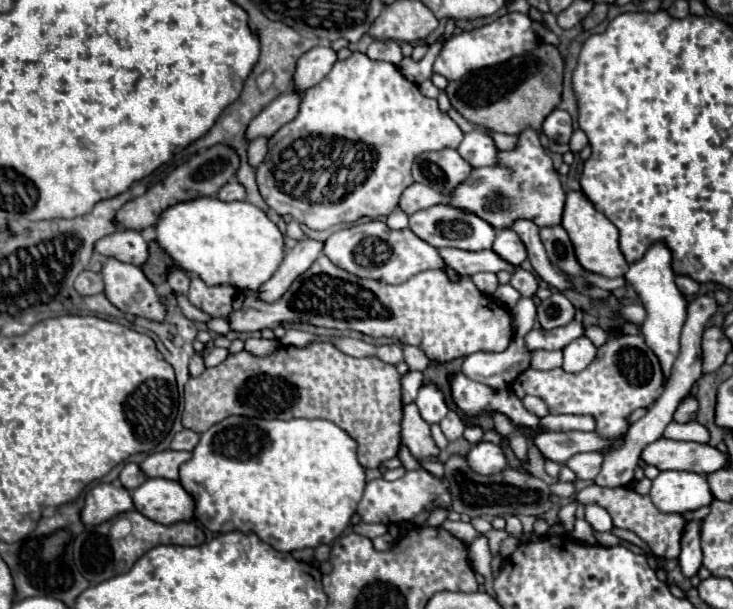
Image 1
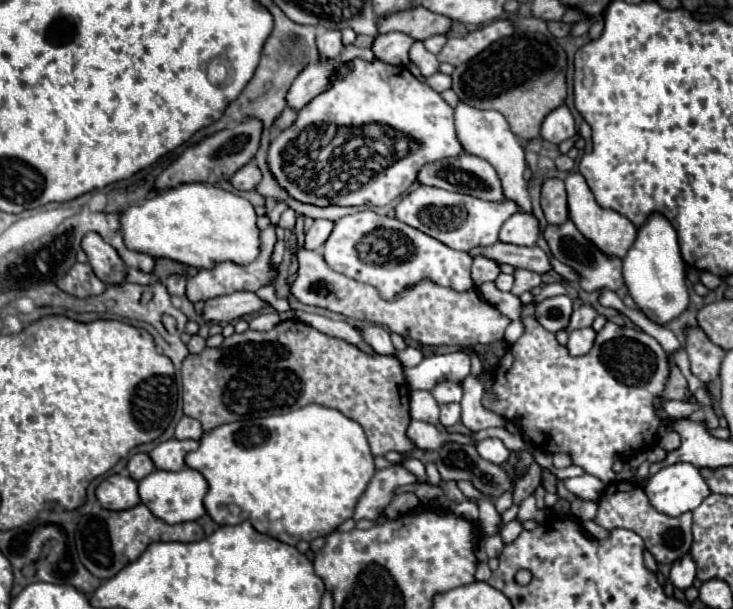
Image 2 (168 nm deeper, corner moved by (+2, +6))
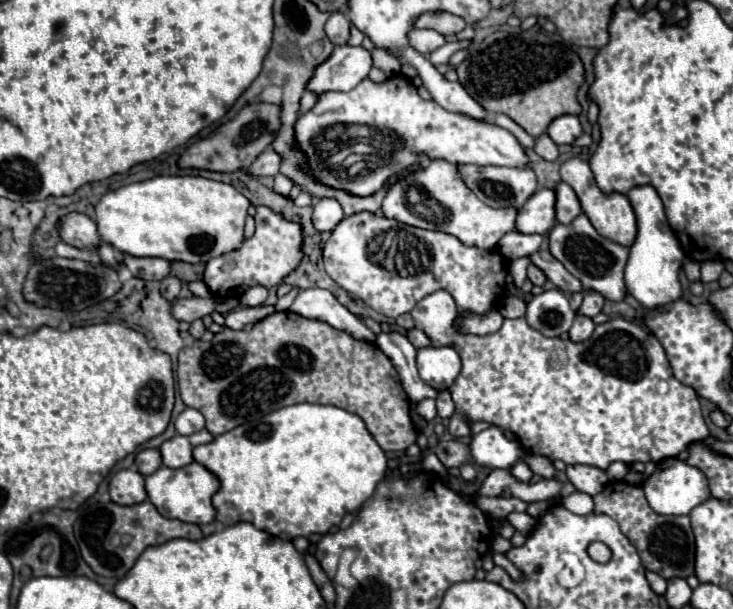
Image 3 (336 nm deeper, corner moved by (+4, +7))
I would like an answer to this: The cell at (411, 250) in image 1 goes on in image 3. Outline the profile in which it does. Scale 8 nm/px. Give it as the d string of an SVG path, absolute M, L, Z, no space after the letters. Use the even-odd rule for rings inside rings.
M372 212L346 216L332 230L324 244L324 266L346 292L390 318L412 312L424 296L436 290L450 292L460 312L482 314L496 308L506 290L506 262L496 248L468 248L450 234L414 228Z

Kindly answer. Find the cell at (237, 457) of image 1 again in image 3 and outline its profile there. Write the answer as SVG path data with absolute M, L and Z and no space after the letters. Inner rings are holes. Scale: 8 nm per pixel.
M322 404L286 406L256 422L236 426L230 432L216 436L212 442L196 446L194 460L220 480L220 488L212 496L218 522L224 526L250 522L282 540L326 534L332 526L342 522L344 514L356 512L372 496L386 474L384 450L366 430L362 418L342 408Z

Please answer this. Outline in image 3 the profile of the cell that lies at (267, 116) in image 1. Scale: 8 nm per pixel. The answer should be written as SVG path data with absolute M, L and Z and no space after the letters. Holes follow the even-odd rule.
M336 46L332 50L332 56L316 66L312 80L308 80L306 84L306 90L314 94L324 94L328 90L352 90L354 86L358 86L360 80L368 76L370 68L370 52L362 46Z

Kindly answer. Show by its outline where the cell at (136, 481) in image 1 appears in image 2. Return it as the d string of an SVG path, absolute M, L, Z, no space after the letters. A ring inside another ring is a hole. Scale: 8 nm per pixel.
M136 453L136 455L128 461L128 467L126 467L126 469L128 469L128 473L130 473L132 479L140 481L140 479L144 479L148 473L154 471L154 463L152 463L152 459L150 459L148 453Z

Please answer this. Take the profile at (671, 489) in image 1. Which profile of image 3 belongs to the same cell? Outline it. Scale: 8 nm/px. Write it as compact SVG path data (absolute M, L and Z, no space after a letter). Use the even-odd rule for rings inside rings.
M668 458L668 460L658 462L654 474L642 484L642 488L646 492L646 500L648 500L650 508L654 512L660 512L660 514L666 514L666 516L690 514L690 510L694 506L698 506L700 502L710 498L706 476L698 468L686 464L686 462L678 460L678 458Z

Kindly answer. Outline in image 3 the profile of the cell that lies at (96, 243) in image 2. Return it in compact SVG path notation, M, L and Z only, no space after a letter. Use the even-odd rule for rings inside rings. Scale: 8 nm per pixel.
M68 214L60 220L60 236L74 248L98 250L102 240L96 236L96 224L84 214Z

